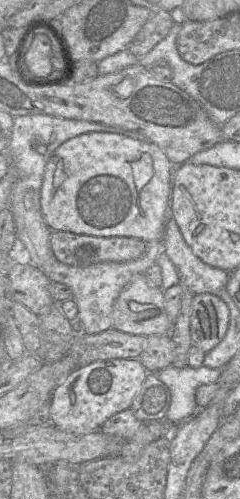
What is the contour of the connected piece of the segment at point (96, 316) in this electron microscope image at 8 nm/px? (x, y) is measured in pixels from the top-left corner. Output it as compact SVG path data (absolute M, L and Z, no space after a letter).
M161 240L147 242L143 255L126 262L103 262L87 267L74 267L52 259L47 269L41 269L51 282L68 286L73 293L73 300L78 306L78 318L84 326L85 334L98 334L112 328L113 305L120 292L130 282L133 276L144 274L155 264L157 256L163 251Z

